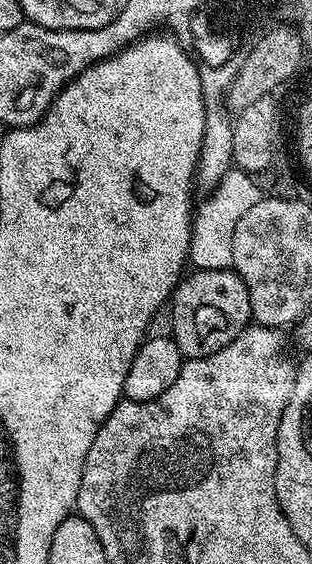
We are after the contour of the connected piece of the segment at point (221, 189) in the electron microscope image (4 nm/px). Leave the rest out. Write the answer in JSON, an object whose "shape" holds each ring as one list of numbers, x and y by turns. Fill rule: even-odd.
{"shape":[[233,168,222,176,222,180,207,195,204,203,199,203,192,220,192,239,188,249,188,262,198,270,226,270,232,265,234,256,234,228,242,220,245,210,257,203,259,186,247,182,243,174]]}

